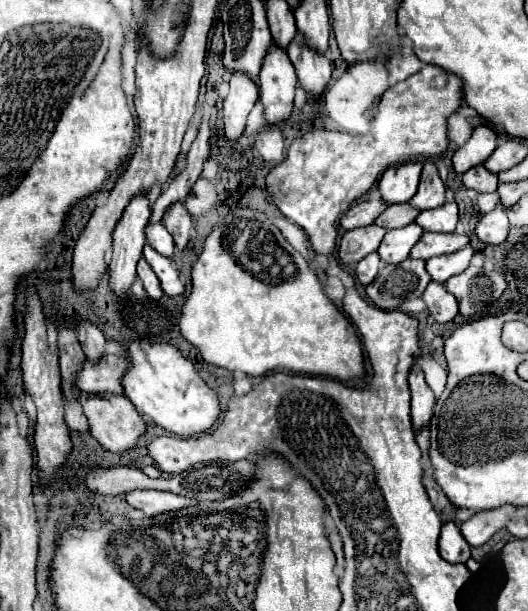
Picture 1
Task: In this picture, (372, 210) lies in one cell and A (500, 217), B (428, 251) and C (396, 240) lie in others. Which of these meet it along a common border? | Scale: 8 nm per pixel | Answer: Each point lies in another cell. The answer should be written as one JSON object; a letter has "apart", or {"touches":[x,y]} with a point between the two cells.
{"A":"apart","B":"apart","C":"apart"}

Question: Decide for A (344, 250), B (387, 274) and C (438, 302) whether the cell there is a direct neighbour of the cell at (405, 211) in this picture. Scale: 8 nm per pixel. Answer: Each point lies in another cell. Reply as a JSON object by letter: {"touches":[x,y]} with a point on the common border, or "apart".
{"A":{"touches":[380,226]},"B":"apart","C":"apart"}

